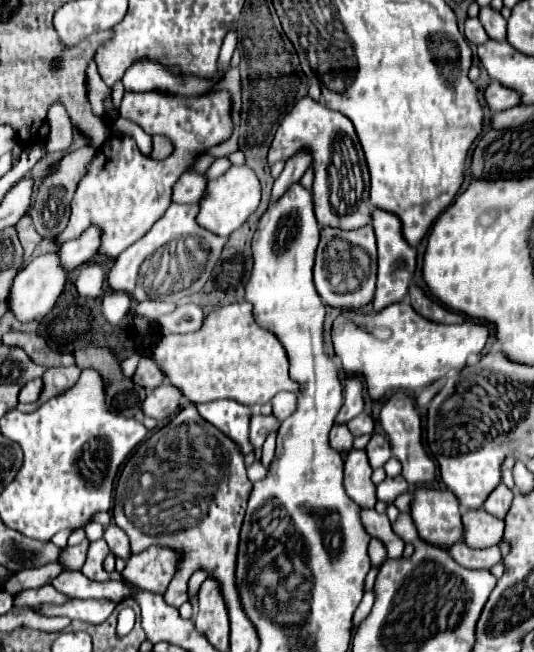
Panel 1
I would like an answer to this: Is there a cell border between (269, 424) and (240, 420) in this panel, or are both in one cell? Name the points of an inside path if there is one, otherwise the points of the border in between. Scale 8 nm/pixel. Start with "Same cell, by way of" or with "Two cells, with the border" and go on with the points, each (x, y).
Two cells, with the border (255, 450), (255, 447), (252, 445), (251, 437), (249, 436), (249, 434), (253, 414), (255, 414), (257, 411)

